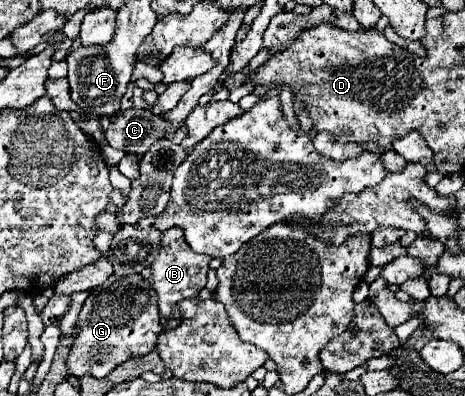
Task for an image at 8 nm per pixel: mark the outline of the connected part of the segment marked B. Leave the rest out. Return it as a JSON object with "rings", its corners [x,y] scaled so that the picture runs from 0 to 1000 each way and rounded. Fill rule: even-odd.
{"rings":[[[368,576],[359,586],[351,586],[351,606],[346,606],[346,636],[333,657],[329,677],[329,727],[342,747],[342,788],[351,803],[368,803],[372,783],[381,773],[385,758],[394,753],[415,753],[424,747],[437,727],[441,727],[441,702],[445,702],[445,682],[449,682],[449,646],[411,636],[411,621],[398,611],[398,591],[389,576]]]}

